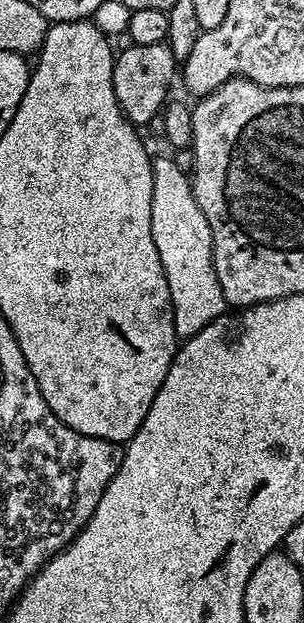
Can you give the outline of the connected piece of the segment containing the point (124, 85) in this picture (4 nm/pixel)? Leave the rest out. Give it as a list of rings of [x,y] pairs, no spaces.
[[[165,43],[151,45],[127,44],[123,53],[114,59],[114,90],[122,113],[136,127],[143,127],[161,114],[171,96],[170,84],[176,81],[176,62],[170,46]]]

